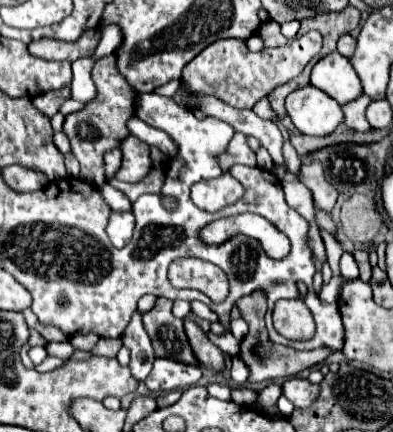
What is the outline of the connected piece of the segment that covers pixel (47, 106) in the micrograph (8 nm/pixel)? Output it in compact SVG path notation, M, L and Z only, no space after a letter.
M68 84L65 87L60 88L60 90L40 94L40 96L36 96L36 98L32 98L32 104L34 104L44 116L52 118L52 116L58 112L60 104L62 104L66 98L70 98L70 88L71 85Z

